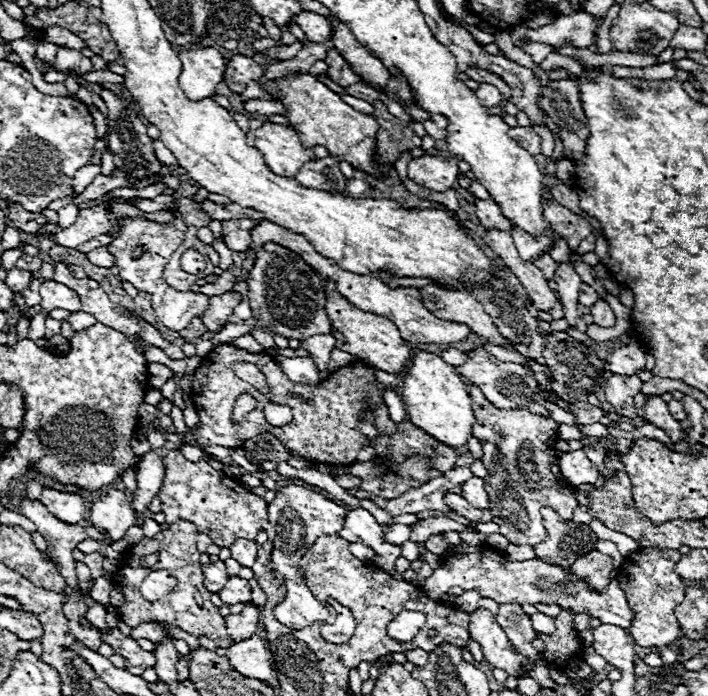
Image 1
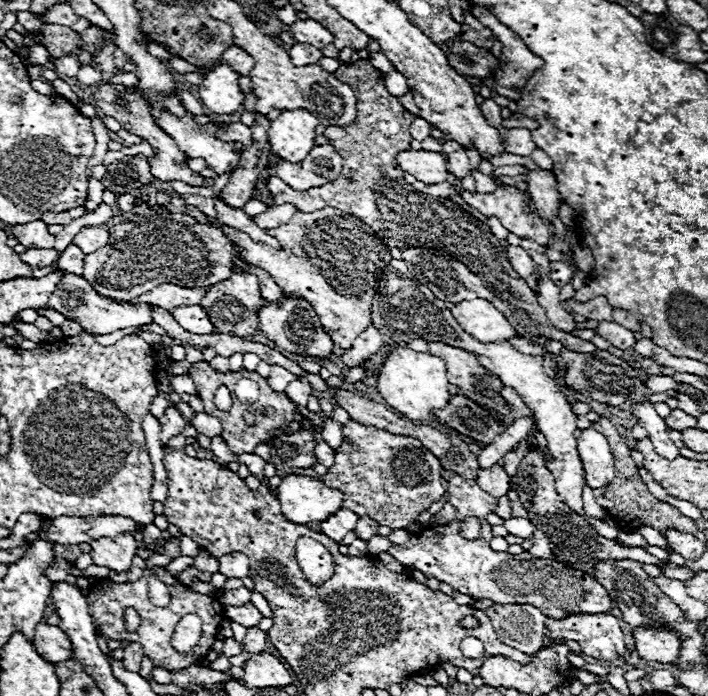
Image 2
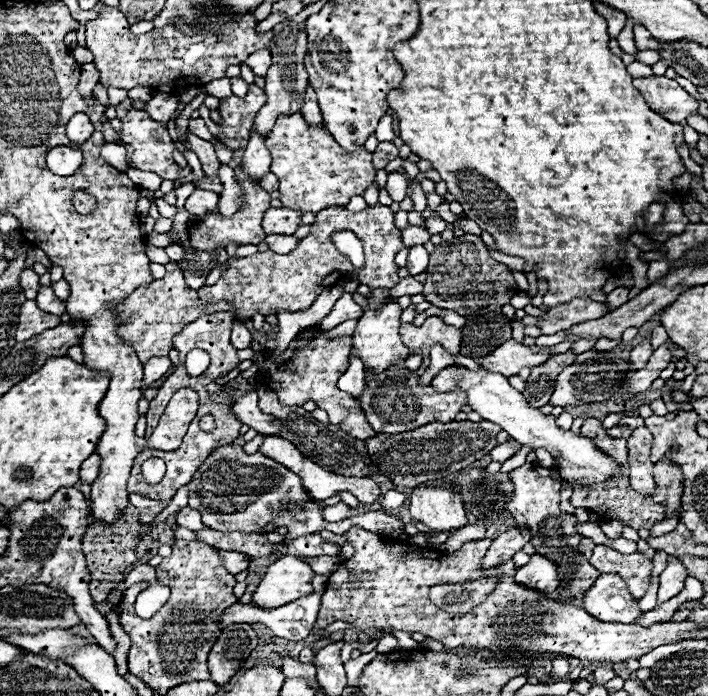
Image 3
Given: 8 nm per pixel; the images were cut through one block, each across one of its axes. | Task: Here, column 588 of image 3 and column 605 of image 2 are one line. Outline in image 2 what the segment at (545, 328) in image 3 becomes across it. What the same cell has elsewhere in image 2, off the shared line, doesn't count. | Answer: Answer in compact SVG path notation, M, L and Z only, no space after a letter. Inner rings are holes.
M598 296L594 300L588 300L584 304L578 302L576 298L570 298L566 302L566 310L576 312L576 314L580 314L584 318L592 318L592 320L612 320L612 306L602 296Z

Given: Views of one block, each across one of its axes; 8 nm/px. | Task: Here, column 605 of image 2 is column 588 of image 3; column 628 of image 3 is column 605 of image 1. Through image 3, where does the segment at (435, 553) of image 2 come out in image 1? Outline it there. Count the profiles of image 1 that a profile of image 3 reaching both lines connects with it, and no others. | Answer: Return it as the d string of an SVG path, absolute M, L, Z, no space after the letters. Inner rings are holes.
M460 544L452 546L448 554L442 558L442 566L434 570L434 574L422 584L426 596L434 602L440 602L440 598L452 588L460 586L464 590L476 588L482 598L492 598L498 604L514 602L514 604L552 604L558 602L562 608L574 608L576 614L588 612L594 618L600 618L604 624L618 624L624 630L630 630L632 626L632 610L628 608L626 596L618 586L618 580L612 580L608 590L598 594L592 592L582 580L566 578L562 568L554 568L550 564L544 564L542 560L524 560L524 562L508 562L500 554L482 554L480 546Z

